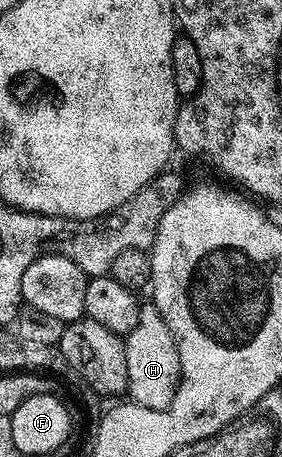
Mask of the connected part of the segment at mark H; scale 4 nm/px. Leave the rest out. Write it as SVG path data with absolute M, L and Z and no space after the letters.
M143 304L139 308L137 328L125 336L125 364L129 368L127 389L129 398L144 411L167 410L173 404L173 396L179 387L181 378L181 364L179 363L179 349L157 308L153 304Z

